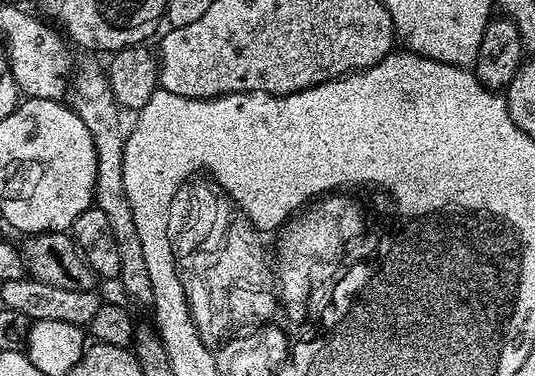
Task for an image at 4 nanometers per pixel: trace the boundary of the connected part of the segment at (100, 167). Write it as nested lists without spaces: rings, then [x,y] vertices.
[[[95,62],[78,63],[76,73],[73,78],[73,94],[75,90],[75,99],[69,102],[75,115],[81,120],[81,124],[85,124],[85,128],[89,128],[89,136],[93,140],[93,148],[97,156],[97,174],[95,176],[95,192],[93,195],[94,205],[101,212],[105,212],[105,216],[109,216],[109,228],[113,228],[113,236],[117,240],[117,252],[121,252],[121,272],[119,278],[123,282],[123,290],[131,298],[136,298],[139,302],[150,303],[151,281],[147,275],[147,265],[145,264],[145,252],[141,252],[141,238],[137,236],[137,226],[133,224],[133,212],[129,208],[129,200],[125,192],[125,180],[123,179],[123,144],[125,141],[125,126],[123,130],[123,122],[119,119],[121,115],[120,107],[115,105],[115,97],[107,83],[106,73],[101,72],[101,66]]]

